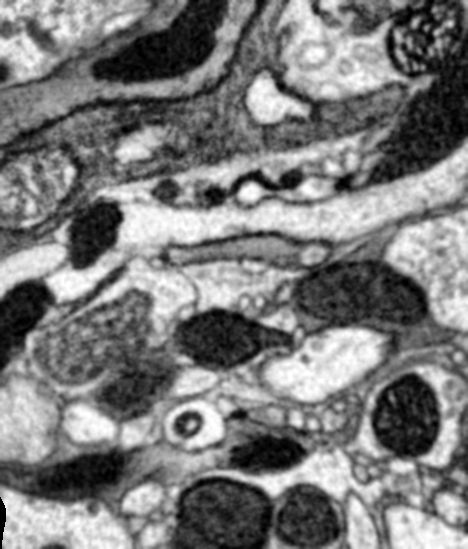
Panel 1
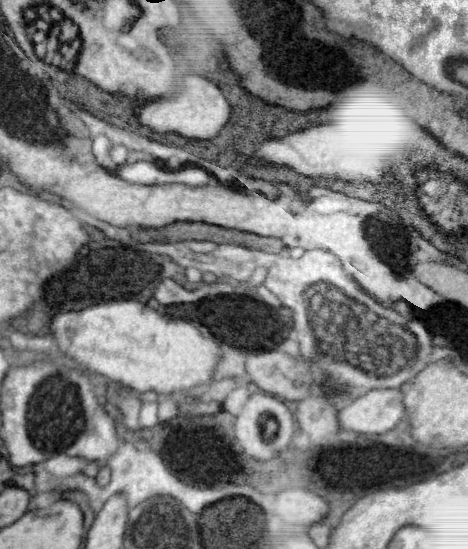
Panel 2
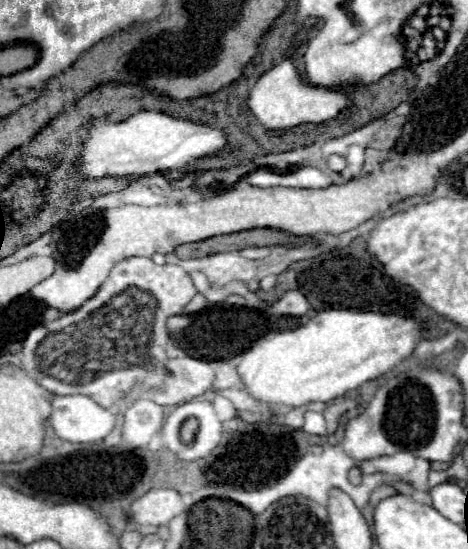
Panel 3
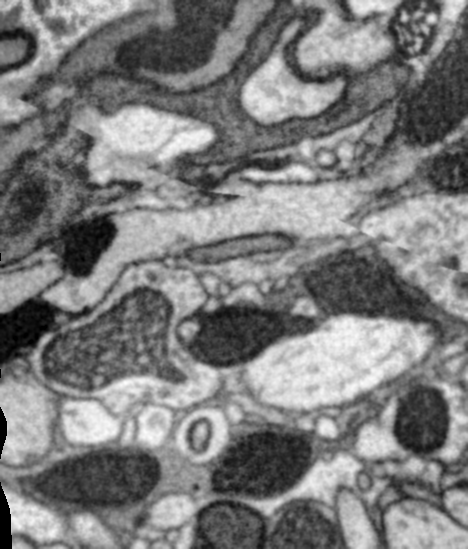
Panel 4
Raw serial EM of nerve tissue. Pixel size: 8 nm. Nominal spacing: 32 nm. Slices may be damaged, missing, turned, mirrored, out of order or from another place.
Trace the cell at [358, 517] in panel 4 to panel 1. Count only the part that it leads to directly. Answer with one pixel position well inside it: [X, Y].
[361, 535]

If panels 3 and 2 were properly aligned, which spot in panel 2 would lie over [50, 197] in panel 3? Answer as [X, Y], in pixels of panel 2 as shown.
[421, 203]

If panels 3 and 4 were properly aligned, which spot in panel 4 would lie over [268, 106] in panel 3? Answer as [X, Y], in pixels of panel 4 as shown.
[257, 101]

